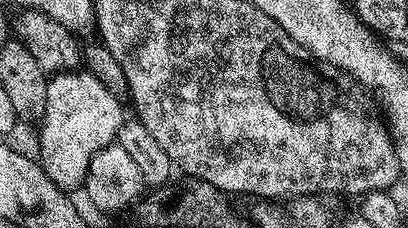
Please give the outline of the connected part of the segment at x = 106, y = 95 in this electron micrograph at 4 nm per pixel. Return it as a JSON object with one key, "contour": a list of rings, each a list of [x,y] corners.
{"contour":[[[73,69],[53,74],[46,89],[44,118],[39,120],[40,155],[38,162],[56,184],[63,189],[79,188],[90,169],[94,153],[117,142],[120,124],[126,114],[120,108],[117,92],[106,89],[97,75]]]}

